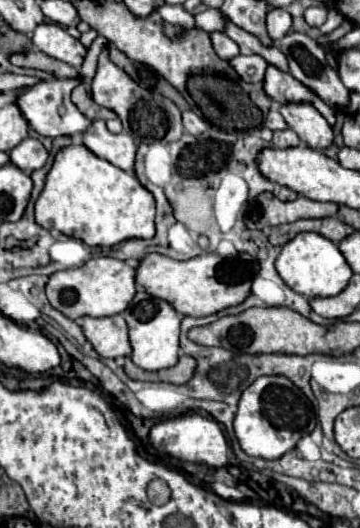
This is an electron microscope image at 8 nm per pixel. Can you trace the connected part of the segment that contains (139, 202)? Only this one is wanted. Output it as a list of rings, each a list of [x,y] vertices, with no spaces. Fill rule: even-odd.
[[[85,145],[63,147],[53,161],[53,167],[47,175],[45,189],[35,203],[35,219],[45,229],[57,229],[63,235],[81,239],[91,247],[113,247],[127,239],[151,239],[155,235],[155,199],[139,183],[133,173],[121,171],[109,161],[91,153]]]

